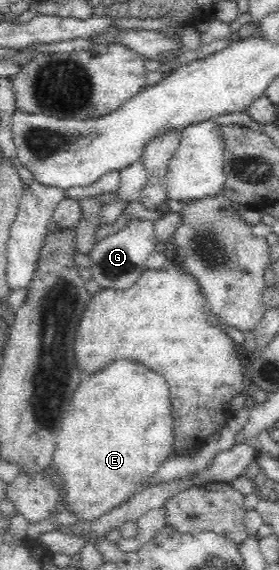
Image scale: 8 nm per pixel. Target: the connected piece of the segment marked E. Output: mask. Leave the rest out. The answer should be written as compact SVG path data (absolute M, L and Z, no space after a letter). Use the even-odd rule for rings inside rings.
M119 360L109 364L103 371L96 374L83 377L80 386L76 389L74 396L70 401L70 408L64 417L62 428L57 434L56 448L51 462L51 468L56 472L62 482L62 488L65 490L66 497L64 497L64 508L71 512L77 518L78 524L94 524L101 516L108 514L111 510L122 506L124 502L135 497L142 489L156 484L158 481L158 468L175 454L174 448L174 429L173 418L171 415L171 404L168 392L168 385L162 376L158 373L148 370L146 366L134 361Z

